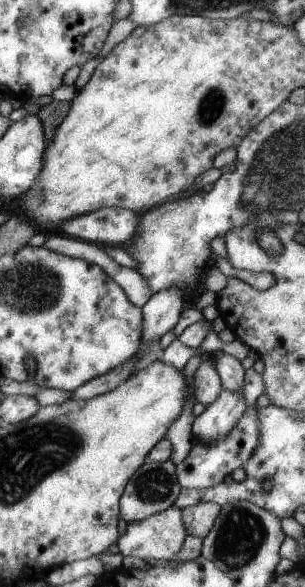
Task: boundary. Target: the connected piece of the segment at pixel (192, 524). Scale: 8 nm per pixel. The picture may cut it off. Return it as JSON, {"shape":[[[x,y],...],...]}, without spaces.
{"shape":[[[211,501],[183,507],[181,509],[183,524],[187,535],[193,535],[202,539],[219,514],[220,507]]]}

